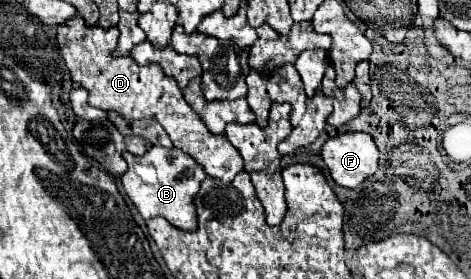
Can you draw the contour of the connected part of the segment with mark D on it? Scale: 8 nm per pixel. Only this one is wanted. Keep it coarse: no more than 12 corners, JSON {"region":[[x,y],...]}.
{"region":[[80,16],[58,26],[72,80],[88,102],[152,118],[158,64],[114,58],[118,28]]}

